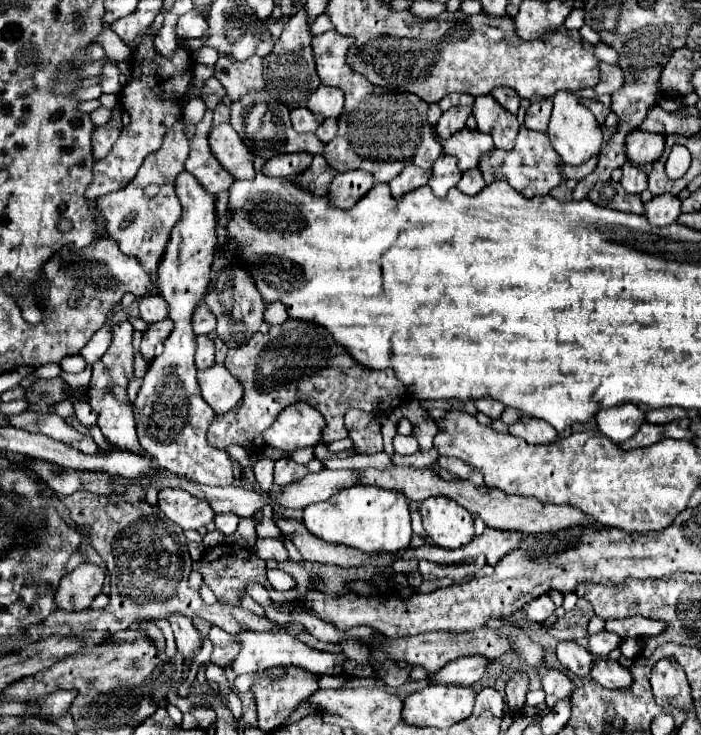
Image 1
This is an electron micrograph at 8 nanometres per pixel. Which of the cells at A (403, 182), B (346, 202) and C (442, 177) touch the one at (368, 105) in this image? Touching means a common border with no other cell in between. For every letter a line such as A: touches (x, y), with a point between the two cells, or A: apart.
A: touches (407, 166)
B: touches (361, 171)
C: touches (436, 160)

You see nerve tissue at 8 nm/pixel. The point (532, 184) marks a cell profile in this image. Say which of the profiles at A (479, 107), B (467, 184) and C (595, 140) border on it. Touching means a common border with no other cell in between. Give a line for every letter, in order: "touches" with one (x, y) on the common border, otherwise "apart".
A: touches (503, 149)
B: touches (482, 176)
C: touches (553, 148)

